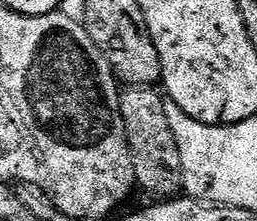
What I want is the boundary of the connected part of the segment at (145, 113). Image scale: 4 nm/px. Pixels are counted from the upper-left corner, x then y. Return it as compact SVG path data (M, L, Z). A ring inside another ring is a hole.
M132 86L119 95L119 111L125 124L125 136L133 160L135 185L141 191L152 194L155 200L170 200L182 191L181 152L165 117L165 98L158 89Z

